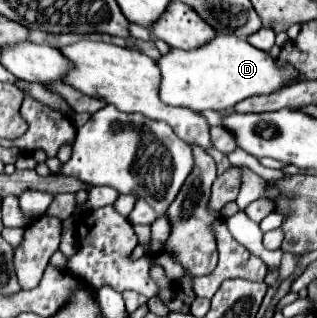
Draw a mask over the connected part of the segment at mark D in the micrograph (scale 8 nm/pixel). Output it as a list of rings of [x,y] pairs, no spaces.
[[[218,33],[212,41],[192,51],[170,49],[156,61],[156,65],[162,75],[158,89],[160,99],[172,107],[186,107],[192,111],[230,109],[246,97],[280,91],[288,79],[298,75],[292,65],[278,67],[276,59],[272,59],[266,51],[226,33]]]

